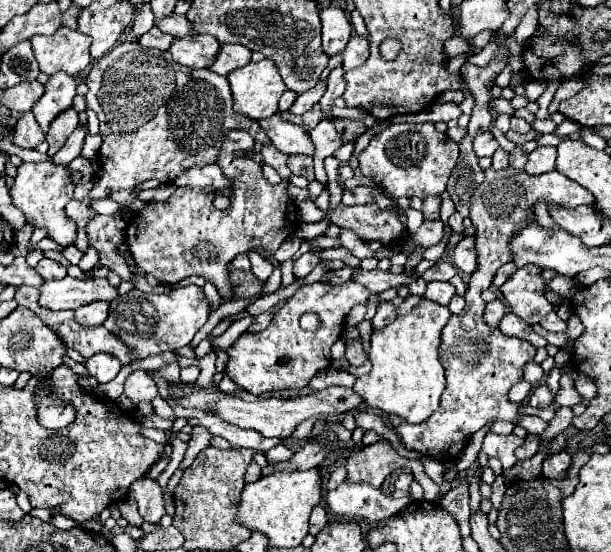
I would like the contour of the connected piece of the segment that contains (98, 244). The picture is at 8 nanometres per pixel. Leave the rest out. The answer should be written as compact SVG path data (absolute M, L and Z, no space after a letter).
M95 215L93 219L89 219L87 237L89 237L89 247L93 247L99 253L101 267L115 271L125 281L133 281L133 275L127 263L117 253L117 245L125 241L125 229L127 229L127 223L121 217Z

